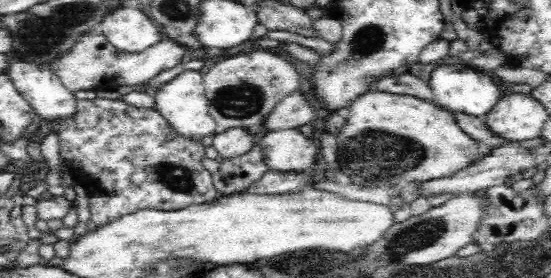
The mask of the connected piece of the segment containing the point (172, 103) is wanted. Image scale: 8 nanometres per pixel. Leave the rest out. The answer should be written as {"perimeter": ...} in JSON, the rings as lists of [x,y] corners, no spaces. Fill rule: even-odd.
{"perimeter":[[[186,70],[179,76],[164,84],[154,93],[155,109],[172,126],[177,136],[184,139],[201,142],[204,137],[217,133],[217,123],[209,112],[209,101],[204,95],[202,83],[203,72]]]}

